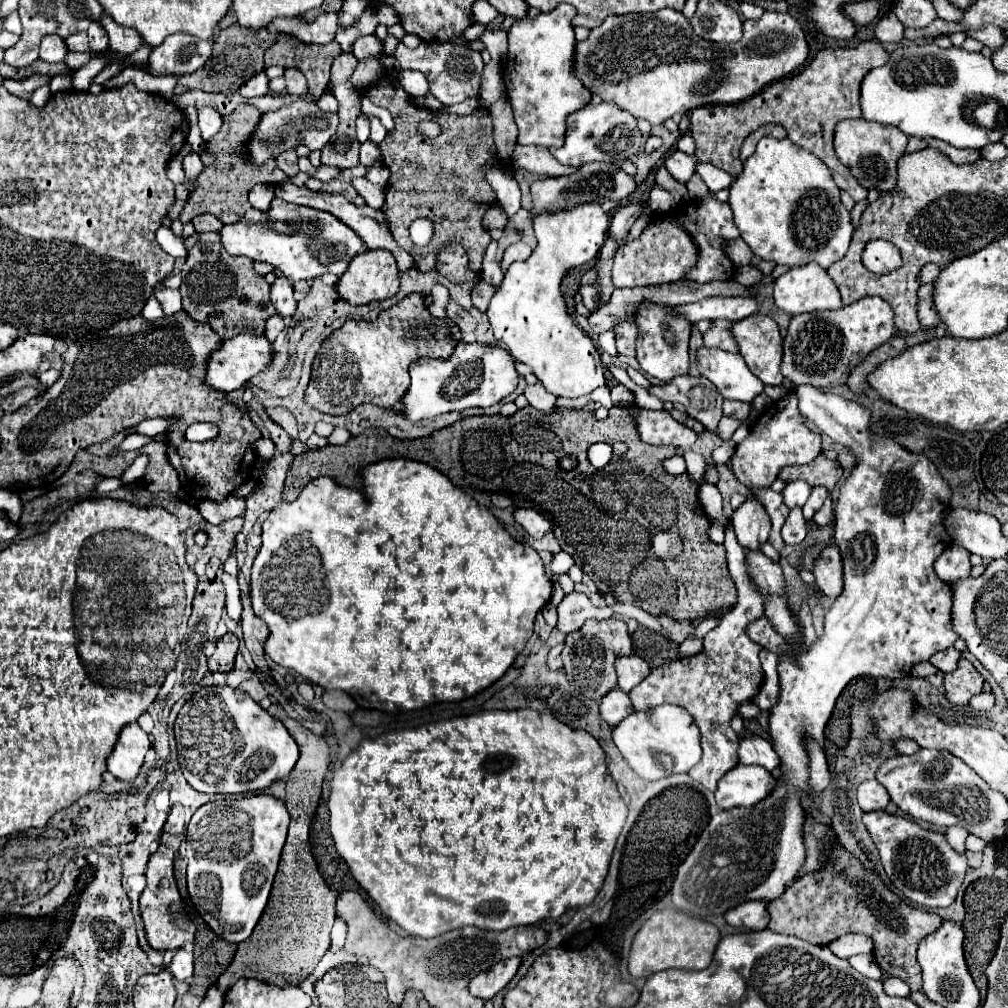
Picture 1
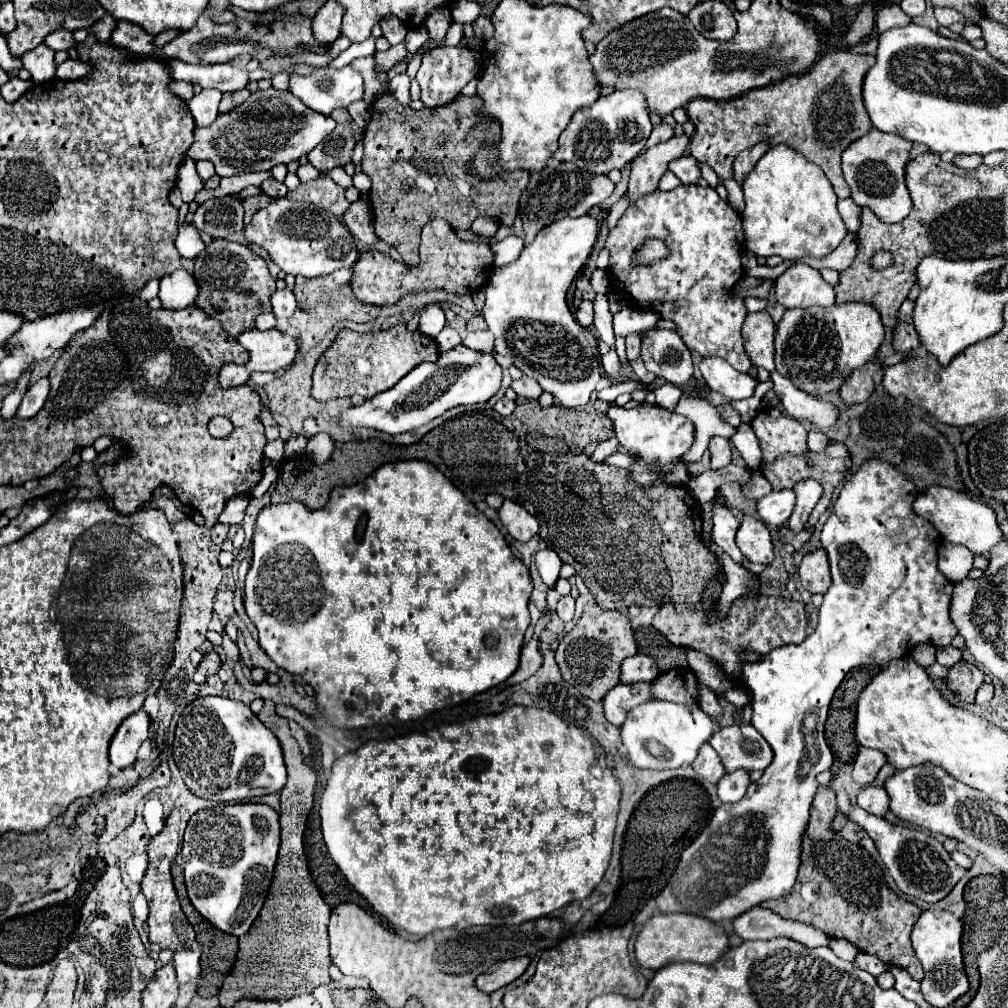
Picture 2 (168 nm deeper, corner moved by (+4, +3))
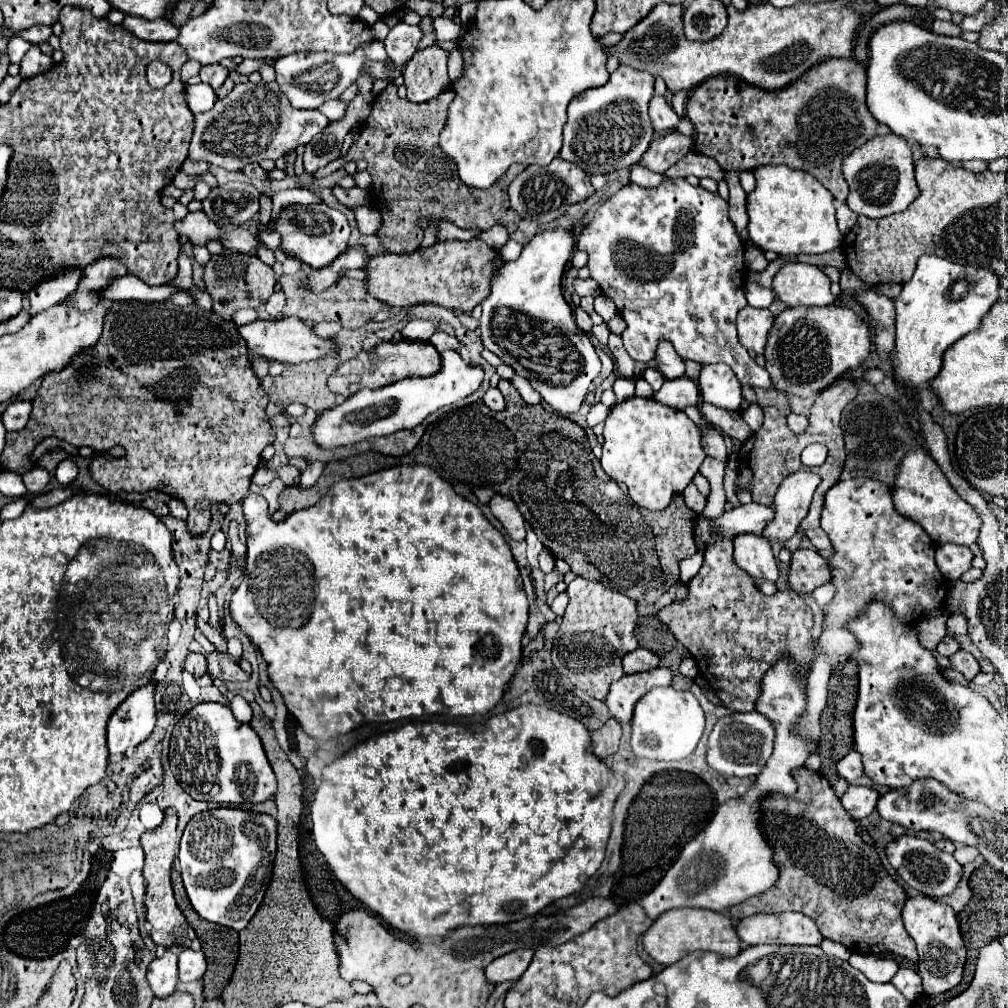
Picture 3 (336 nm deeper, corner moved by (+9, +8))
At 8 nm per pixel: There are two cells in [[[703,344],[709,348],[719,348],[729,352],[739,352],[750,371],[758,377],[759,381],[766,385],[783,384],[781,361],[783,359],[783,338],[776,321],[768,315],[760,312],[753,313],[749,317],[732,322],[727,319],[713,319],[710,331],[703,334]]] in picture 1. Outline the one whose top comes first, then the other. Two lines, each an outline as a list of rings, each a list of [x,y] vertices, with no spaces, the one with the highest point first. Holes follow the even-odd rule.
[[[760,312],[753,313],[749,317],[733,322],[731,333],[739,349],[739,353],[743,357],[743,361],[746,361],[746,365],[758,377],[759,381],[765,386],[781,386],[784,380],[783,373],[781,372],[783,338],[780,335],[780,329],[778,329],[776,321]]]
[[[713,319],[710,331],[703,334],[703,344],[709,348],[719,348],[729,352],[739,352],[731,333],[733,322],[727,319]]]

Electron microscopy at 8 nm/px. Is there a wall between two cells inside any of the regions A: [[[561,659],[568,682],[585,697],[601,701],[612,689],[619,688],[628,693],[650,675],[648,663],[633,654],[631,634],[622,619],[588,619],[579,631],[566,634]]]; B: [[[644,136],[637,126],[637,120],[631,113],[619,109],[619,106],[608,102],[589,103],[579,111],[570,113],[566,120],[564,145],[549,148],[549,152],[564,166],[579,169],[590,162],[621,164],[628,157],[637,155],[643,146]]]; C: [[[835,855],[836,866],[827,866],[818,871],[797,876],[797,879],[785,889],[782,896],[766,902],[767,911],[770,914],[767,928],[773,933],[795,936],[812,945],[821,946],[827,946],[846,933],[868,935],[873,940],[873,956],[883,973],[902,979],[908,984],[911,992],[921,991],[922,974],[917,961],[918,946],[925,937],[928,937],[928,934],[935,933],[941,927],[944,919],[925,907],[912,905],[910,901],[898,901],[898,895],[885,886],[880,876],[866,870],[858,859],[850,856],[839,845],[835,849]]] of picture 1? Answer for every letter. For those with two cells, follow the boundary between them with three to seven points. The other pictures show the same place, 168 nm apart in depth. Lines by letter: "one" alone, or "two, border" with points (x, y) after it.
A: two, border (632, 654), (621, 655), (615, 659), (614, 669), (617, 687)
B: one
C: one

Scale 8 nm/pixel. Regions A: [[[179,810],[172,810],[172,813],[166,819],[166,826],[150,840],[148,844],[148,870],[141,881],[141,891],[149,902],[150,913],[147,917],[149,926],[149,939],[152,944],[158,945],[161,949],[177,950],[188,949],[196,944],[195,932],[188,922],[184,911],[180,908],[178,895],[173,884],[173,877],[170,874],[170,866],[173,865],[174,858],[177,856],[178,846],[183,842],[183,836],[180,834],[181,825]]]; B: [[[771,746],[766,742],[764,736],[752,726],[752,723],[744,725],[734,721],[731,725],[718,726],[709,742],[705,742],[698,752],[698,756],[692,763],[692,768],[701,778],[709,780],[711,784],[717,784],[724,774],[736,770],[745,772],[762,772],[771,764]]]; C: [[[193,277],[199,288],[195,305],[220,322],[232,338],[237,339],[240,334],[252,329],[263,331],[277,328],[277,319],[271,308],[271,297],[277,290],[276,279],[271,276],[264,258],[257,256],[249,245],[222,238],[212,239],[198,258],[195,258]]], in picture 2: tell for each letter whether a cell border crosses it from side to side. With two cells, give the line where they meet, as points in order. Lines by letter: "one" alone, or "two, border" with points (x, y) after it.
A: one
B: two, border (709, 742), (719, 757), (727, 772)
C: two, border (271, 313), (261, 313), (254, 321), (255, 328)

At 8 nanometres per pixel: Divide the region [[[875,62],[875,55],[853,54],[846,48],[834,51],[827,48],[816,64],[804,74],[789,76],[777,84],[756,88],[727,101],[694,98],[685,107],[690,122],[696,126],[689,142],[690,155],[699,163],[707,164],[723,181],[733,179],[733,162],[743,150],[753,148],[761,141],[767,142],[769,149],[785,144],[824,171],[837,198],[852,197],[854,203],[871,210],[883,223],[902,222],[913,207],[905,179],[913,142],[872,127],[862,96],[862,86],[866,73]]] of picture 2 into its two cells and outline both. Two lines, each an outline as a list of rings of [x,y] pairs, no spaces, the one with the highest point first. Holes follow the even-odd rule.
[[[827,48],[804,74],[789,76],[777,84],[756,88],[727,101],[694,98],[685,107],[695,128],[689,152],[714,170],[720,181],[733,179],[733,162],[743,150],[765,141],[769,149],[780,144],[793,148],[819,166],[837,198],[851,198],[841,168],[843,150],[873,130],[862,96],[863,80],[874,66],[875,55]]]
[[[873,129],[843,150],[841,168],[850,187],[852,201],[861,208],[871,210],[883,223],[902,222],[912,210],[912,197],[905,179],[912,146],[913,142],[897,137],[894,133]]]

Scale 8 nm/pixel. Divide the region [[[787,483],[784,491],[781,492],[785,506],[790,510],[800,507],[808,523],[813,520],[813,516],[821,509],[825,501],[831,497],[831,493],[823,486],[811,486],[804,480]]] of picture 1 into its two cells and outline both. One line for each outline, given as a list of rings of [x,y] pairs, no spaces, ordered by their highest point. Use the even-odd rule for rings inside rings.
[[[796,480],[787,482],[788,484],[782,491],[784,497],[784,504],[790,510],[795,507],[804,507],[808,497],[810,497],[812,492],[812,486],[804,480]]]
[[[812,486],[812,492],[808,501],[801,507],[804,519],[809,523],[813,520],[813,516],[824,505],[825,501],[831,497],[831,493],[823,486]]]

